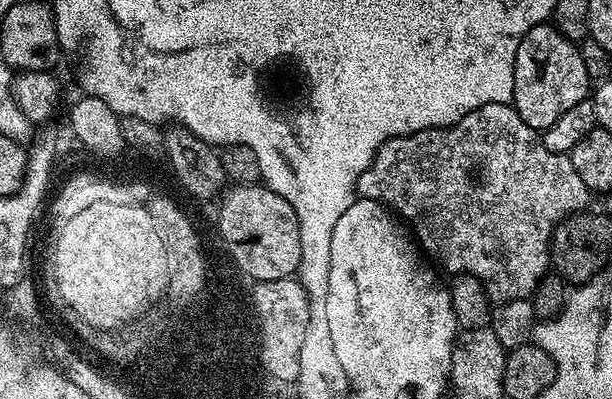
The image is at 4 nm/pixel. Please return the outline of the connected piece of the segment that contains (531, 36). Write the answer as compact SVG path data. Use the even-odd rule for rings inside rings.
M550 22L532 26L532 30L528 30L528 34L524 34L524 38L516 50L512 103L520 114L520 118L524 118L524 122L528 122L528 126L539 130L552 126L552 122L556 122L556 118L560 118L560 114L572 110L572 106L576 106L576 102L587 99L591 92L592 81L588 70L584 70L584 58L579 45L575 41L564 38L564 34L560 34L558 29Z

